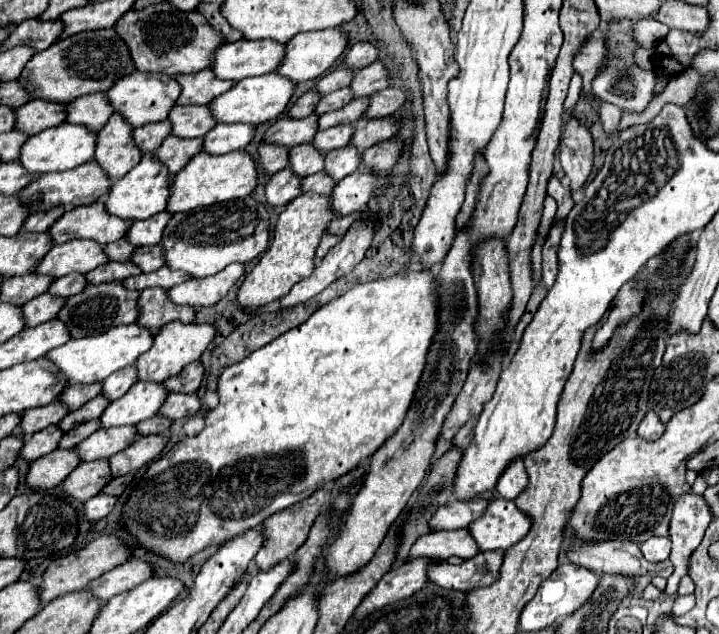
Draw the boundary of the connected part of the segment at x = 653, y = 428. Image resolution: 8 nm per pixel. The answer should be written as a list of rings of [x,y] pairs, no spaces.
[[[648,410],[648,414],[644,416],[644,420],[640,422],[640,428],[638,428],[638,436],[642,436],[644,440],[658,440],[664,432],[664,424],[660,422],[660,418],[656,416],[654,410]]]

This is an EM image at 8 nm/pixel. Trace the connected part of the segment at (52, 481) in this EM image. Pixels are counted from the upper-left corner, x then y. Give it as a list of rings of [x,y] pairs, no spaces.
[[[74,448],[70,450],[54,450],[52,454],[46,454],[44,458],[38,458],[30,464],[30,472],[26,476],[26,482],[34,490],[52,490],[68,478],[68,474],[80,464],[80,456]]]

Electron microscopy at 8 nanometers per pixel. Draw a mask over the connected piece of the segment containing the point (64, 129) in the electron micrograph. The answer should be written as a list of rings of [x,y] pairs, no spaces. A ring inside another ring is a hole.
[[[60,124],[48,130],[42,130],[40,134],[34,134],[26,140],[22,146],[20,154],[20,164],[34,174],[48,174],[48,172],[60,172],[60,170],[70,170],[76,168],[84,162],[90,162],[96,152],[96,132],[88,130],[82,124]]]

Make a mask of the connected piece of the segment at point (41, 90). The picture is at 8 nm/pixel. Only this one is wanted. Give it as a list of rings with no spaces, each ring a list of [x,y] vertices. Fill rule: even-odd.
[[[114,28],[90,30],[72,38],[64,38],[50,48],[36,52],[26,64],[20,84],[28,88],[34,98],[48,98],[52,102],[68,104],[84,94],[106,92],[118,78],[128,76],[134,70],[136,66],[128,54],[128,46]]]

